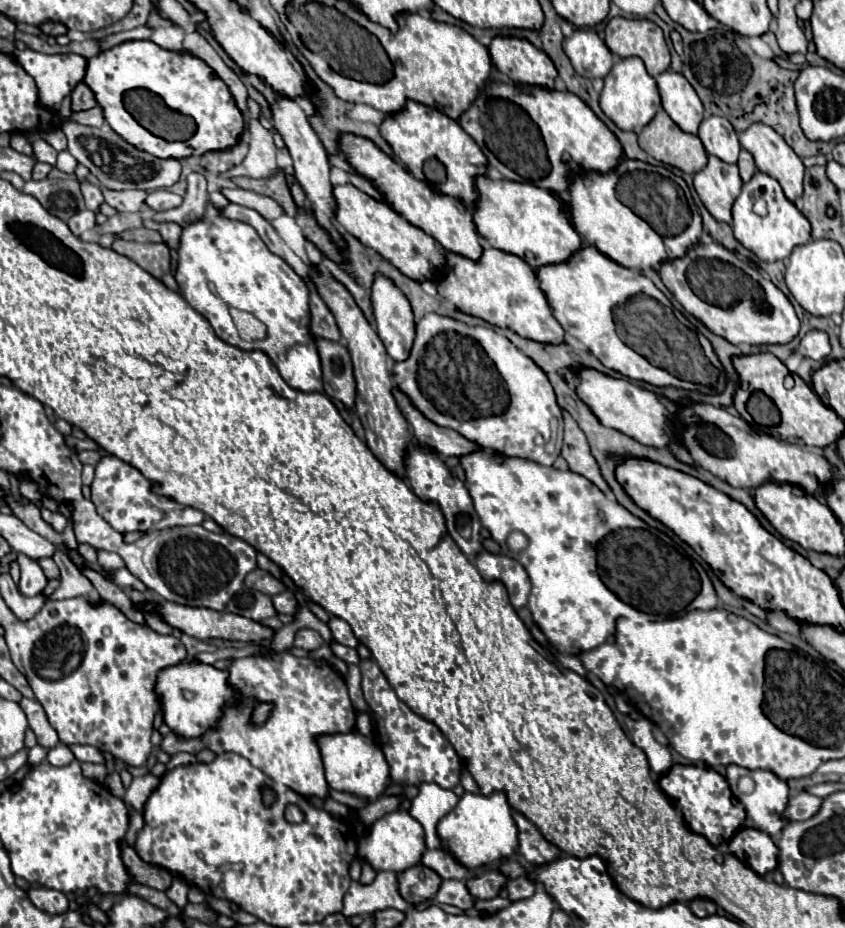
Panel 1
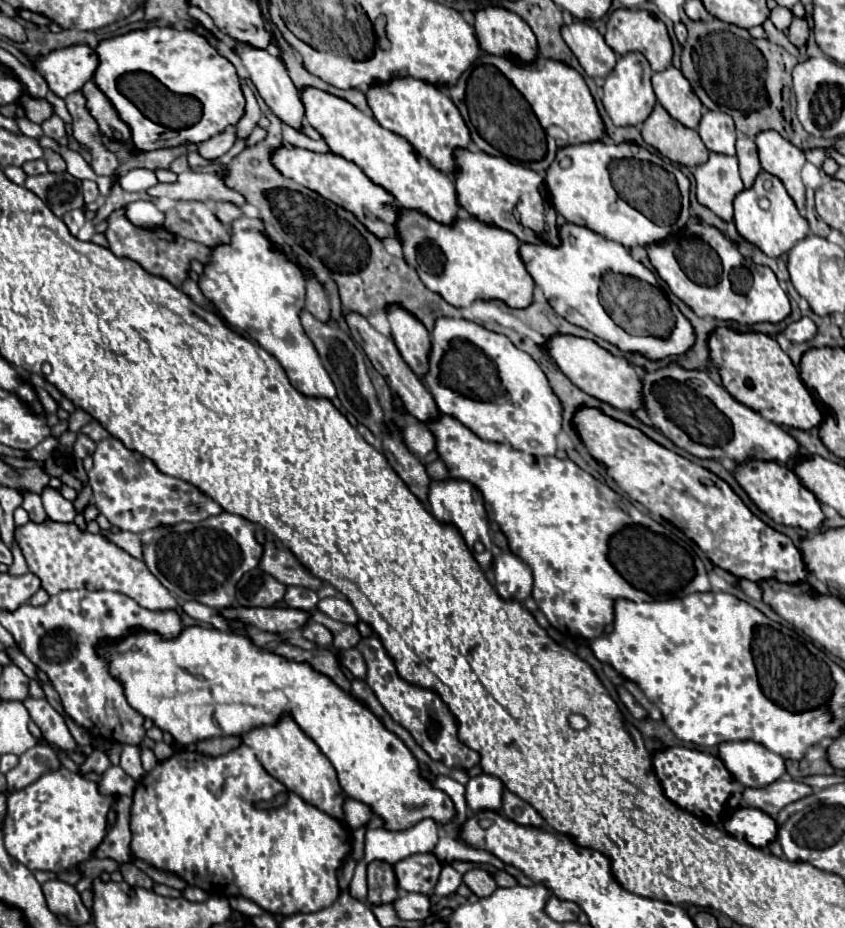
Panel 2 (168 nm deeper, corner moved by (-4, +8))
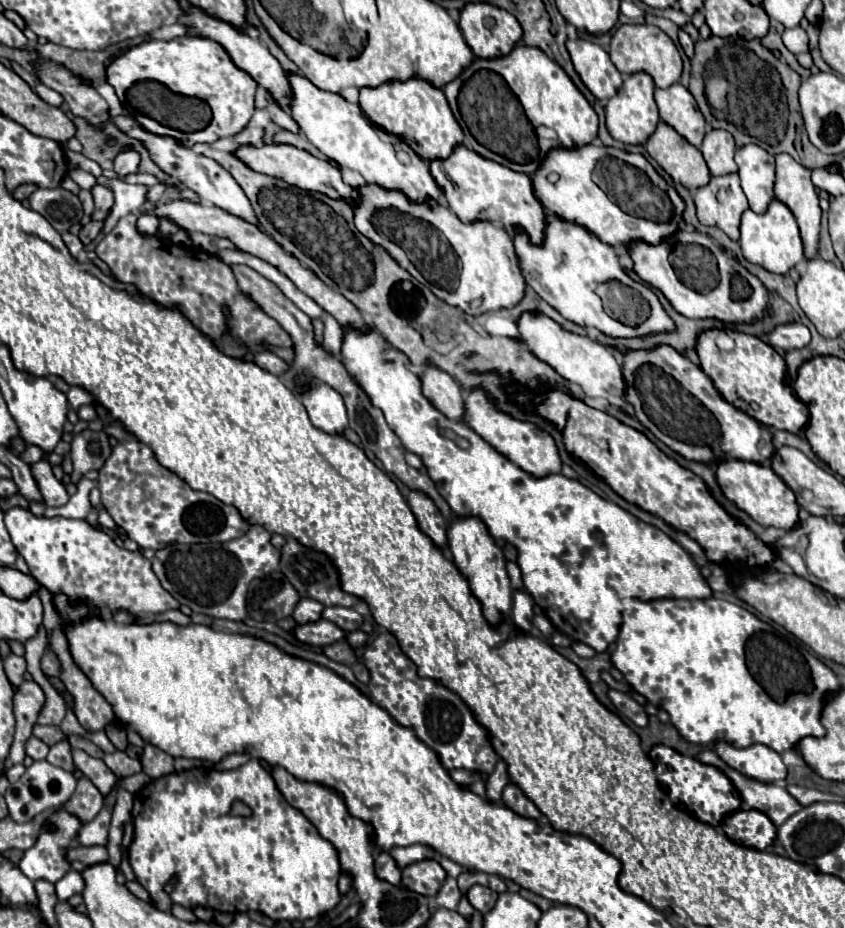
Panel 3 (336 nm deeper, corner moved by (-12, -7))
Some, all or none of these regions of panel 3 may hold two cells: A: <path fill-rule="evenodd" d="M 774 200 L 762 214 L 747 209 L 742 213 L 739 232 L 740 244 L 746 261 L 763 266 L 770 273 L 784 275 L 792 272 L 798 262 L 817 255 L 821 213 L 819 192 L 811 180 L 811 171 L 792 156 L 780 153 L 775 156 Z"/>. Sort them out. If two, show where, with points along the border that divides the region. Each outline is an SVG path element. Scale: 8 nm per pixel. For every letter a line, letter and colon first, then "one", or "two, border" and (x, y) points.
A: two, border (774, 197), (777, 197), (795, 217), (806, 259)

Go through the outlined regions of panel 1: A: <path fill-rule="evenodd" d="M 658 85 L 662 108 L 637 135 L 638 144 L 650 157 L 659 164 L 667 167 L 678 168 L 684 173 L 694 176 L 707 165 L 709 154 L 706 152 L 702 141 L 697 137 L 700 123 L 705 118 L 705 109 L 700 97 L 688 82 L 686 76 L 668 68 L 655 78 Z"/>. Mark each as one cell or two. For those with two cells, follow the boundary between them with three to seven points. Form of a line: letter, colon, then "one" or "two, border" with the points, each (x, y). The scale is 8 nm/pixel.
A: two, border (663, 107), (663, 110), (683, 130), (696, 134)

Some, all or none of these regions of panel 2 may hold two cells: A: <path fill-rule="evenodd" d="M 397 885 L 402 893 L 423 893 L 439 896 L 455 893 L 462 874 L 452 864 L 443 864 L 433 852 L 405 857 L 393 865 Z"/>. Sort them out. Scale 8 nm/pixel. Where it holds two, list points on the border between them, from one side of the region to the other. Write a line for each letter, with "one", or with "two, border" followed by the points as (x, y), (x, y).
A: two, border (443, 864), (437, 881), (433, 886), (433, 892)

